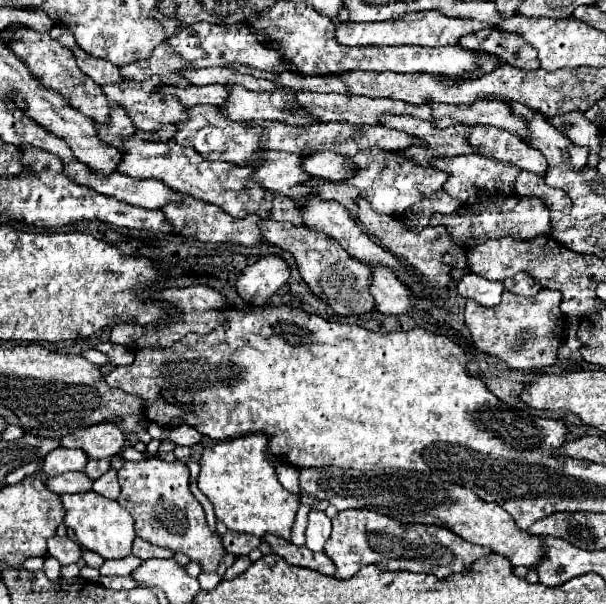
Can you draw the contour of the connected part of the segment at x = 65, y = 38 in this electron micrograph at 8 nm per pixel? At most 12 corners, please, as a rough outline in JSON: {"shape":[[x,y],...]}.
{"shape":[[55,26],[51,38],[71,49],[77,44],[65,26]]}

